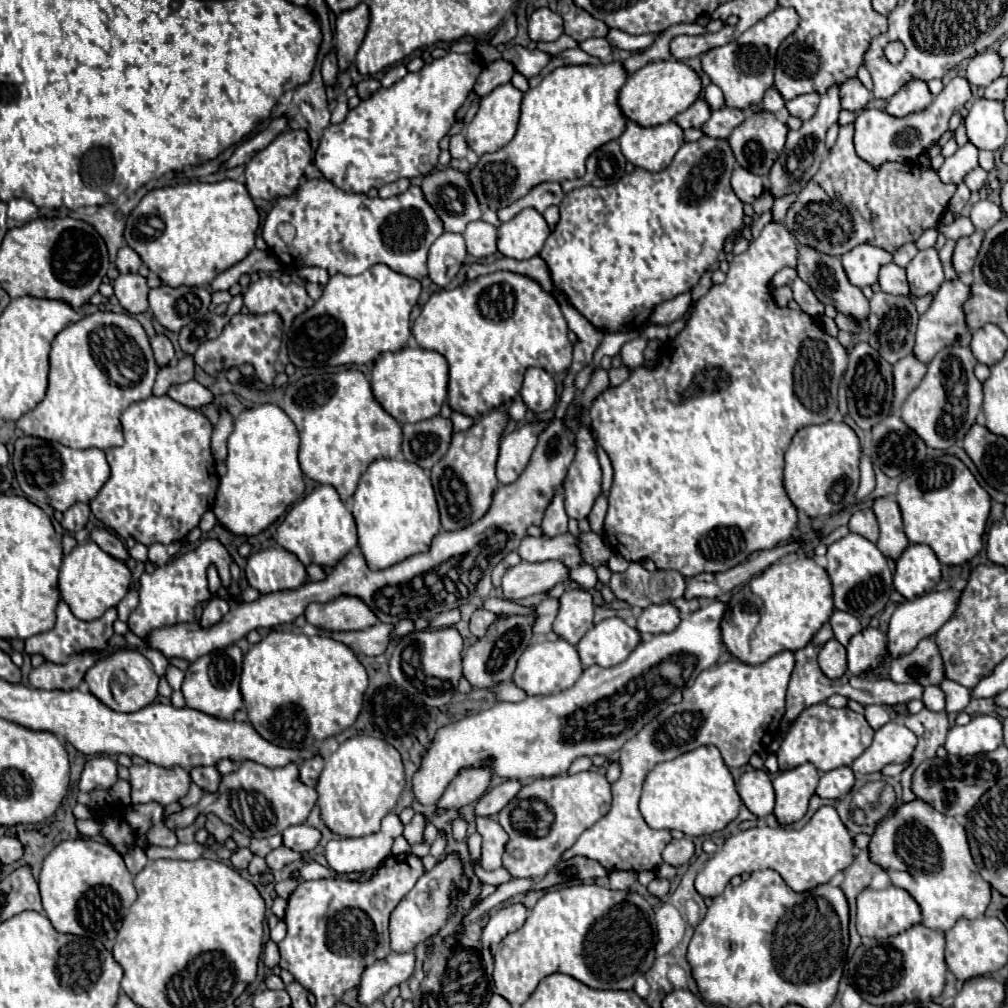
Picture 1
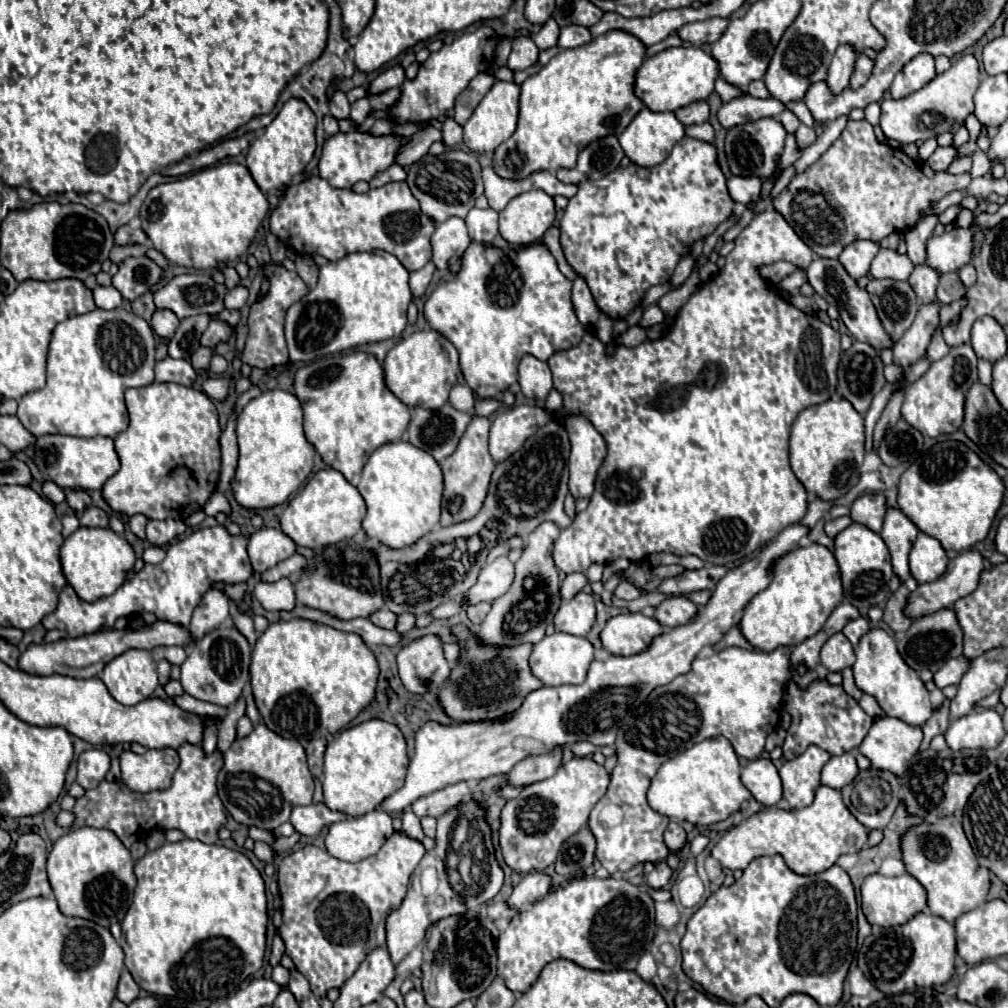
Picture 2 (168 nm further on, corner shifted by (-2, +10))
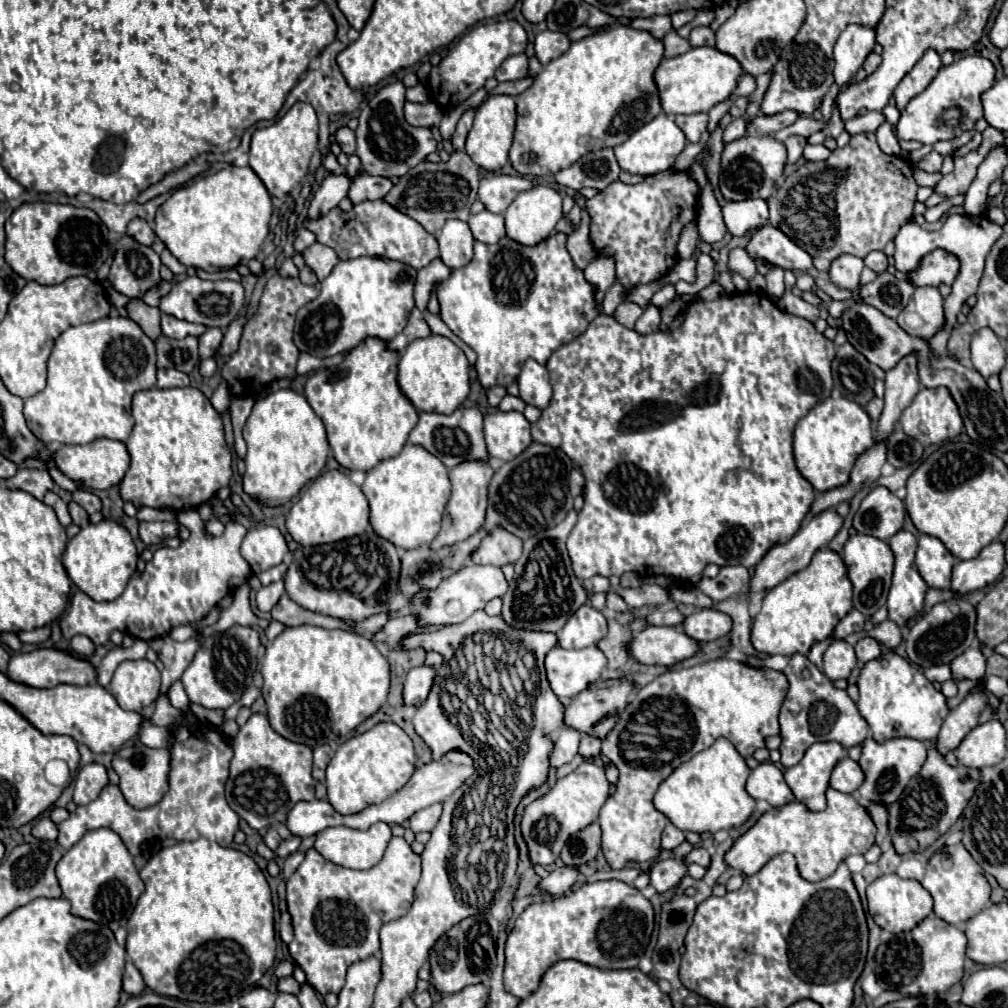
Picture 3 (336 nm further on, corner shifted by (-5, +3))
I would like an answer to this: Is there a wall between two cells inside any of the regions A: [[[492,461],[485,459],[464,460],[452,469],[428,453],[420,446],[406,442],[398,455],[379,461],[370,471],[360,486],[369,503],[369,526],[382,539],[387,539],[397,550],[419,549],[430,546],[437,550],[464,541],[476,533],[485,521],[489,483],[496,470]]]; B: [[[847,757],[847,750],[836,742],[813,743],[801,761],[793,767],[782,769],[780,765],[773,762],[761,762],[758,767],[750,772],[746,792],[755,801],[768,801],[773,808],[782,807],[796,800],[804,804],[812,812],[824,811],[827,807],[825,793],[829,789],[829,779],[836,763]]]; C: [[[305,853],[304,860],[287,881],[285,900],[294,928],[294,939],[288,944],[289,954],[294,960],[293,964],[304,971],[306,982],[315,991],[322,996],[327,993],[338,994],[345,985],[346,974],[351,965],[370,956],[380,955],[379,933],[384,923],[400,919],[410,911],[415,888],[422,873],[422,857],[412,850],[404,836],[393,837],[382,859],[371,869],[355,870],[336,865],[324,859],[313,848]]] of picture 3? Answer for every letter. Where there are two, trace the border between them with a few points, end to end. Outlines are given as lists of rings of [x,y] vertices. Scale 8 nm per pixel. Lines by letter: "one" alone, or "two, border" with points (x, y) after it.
A: two, border (449, 470), (449, 496), (440, 519), (440, 528), (429, 545)
B: two, border (783, 769), (783, 779), (795, 799)
C: one

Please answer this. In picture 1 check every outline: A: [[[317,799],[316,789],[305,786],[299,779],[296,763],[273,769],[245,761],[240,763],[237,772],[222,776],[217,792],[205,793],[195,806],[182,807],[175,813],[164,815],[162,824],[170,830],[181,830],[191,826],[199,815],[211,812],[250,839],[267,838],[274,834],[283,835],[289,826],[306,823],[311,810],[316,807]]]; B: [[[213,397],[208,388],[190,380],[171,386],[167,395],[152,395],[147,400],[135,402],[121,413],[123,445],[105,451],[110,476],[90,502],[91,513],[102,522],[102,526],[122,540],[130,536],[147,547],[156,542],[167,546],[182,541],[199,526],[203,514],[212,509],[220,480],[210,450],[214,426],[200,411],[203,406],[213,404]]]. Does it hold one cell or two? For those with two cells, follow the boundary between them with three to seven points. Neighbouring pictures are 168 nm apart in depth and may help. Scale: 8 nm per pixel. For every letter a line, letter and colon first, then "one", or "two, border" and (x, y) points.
A: one
B: two, border (167, 395), (192, 409), (199, 410)

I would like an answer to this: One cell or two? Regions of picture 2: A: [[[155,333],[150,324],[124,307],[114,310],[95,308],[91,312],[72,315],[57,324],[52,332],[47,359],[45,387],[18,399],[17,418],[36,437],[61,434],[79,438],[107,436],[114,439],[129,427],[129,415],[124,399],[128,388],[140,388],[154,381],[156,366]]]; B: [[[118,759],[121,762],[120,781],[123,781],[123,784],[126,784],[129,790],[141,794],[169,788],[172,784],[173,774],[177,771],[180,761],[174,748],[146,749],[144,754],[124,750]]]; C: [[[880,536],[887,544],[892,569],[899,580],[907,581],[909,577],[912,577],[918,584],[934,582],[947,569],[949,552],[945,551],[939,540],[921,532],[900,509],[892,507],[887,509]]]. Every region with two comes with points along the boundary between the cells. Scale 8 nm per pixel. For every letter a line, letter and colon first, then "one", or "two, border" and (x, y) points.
A: one
B: one
C: two, border (920, 531), (916, 535), (907, 557), (909, 571), (912, 576)

